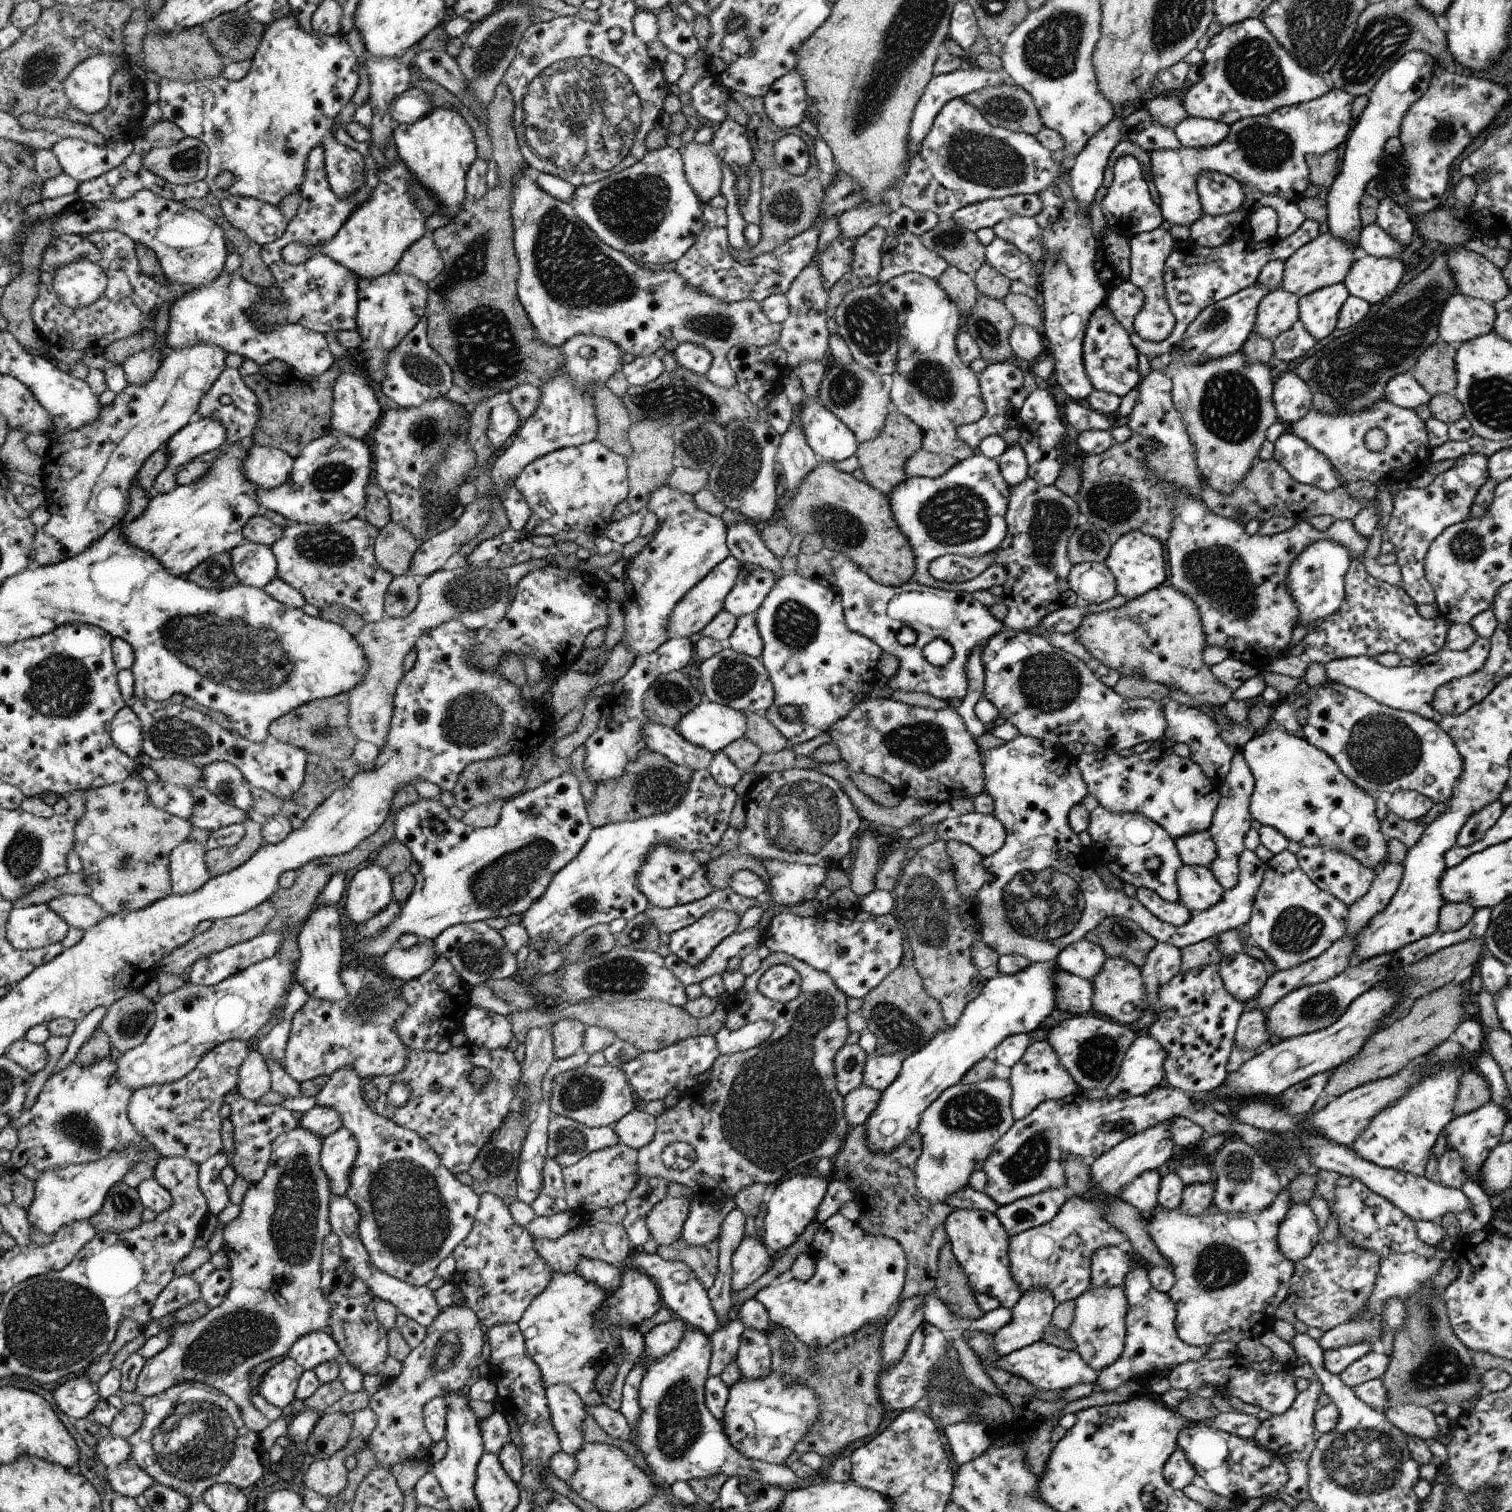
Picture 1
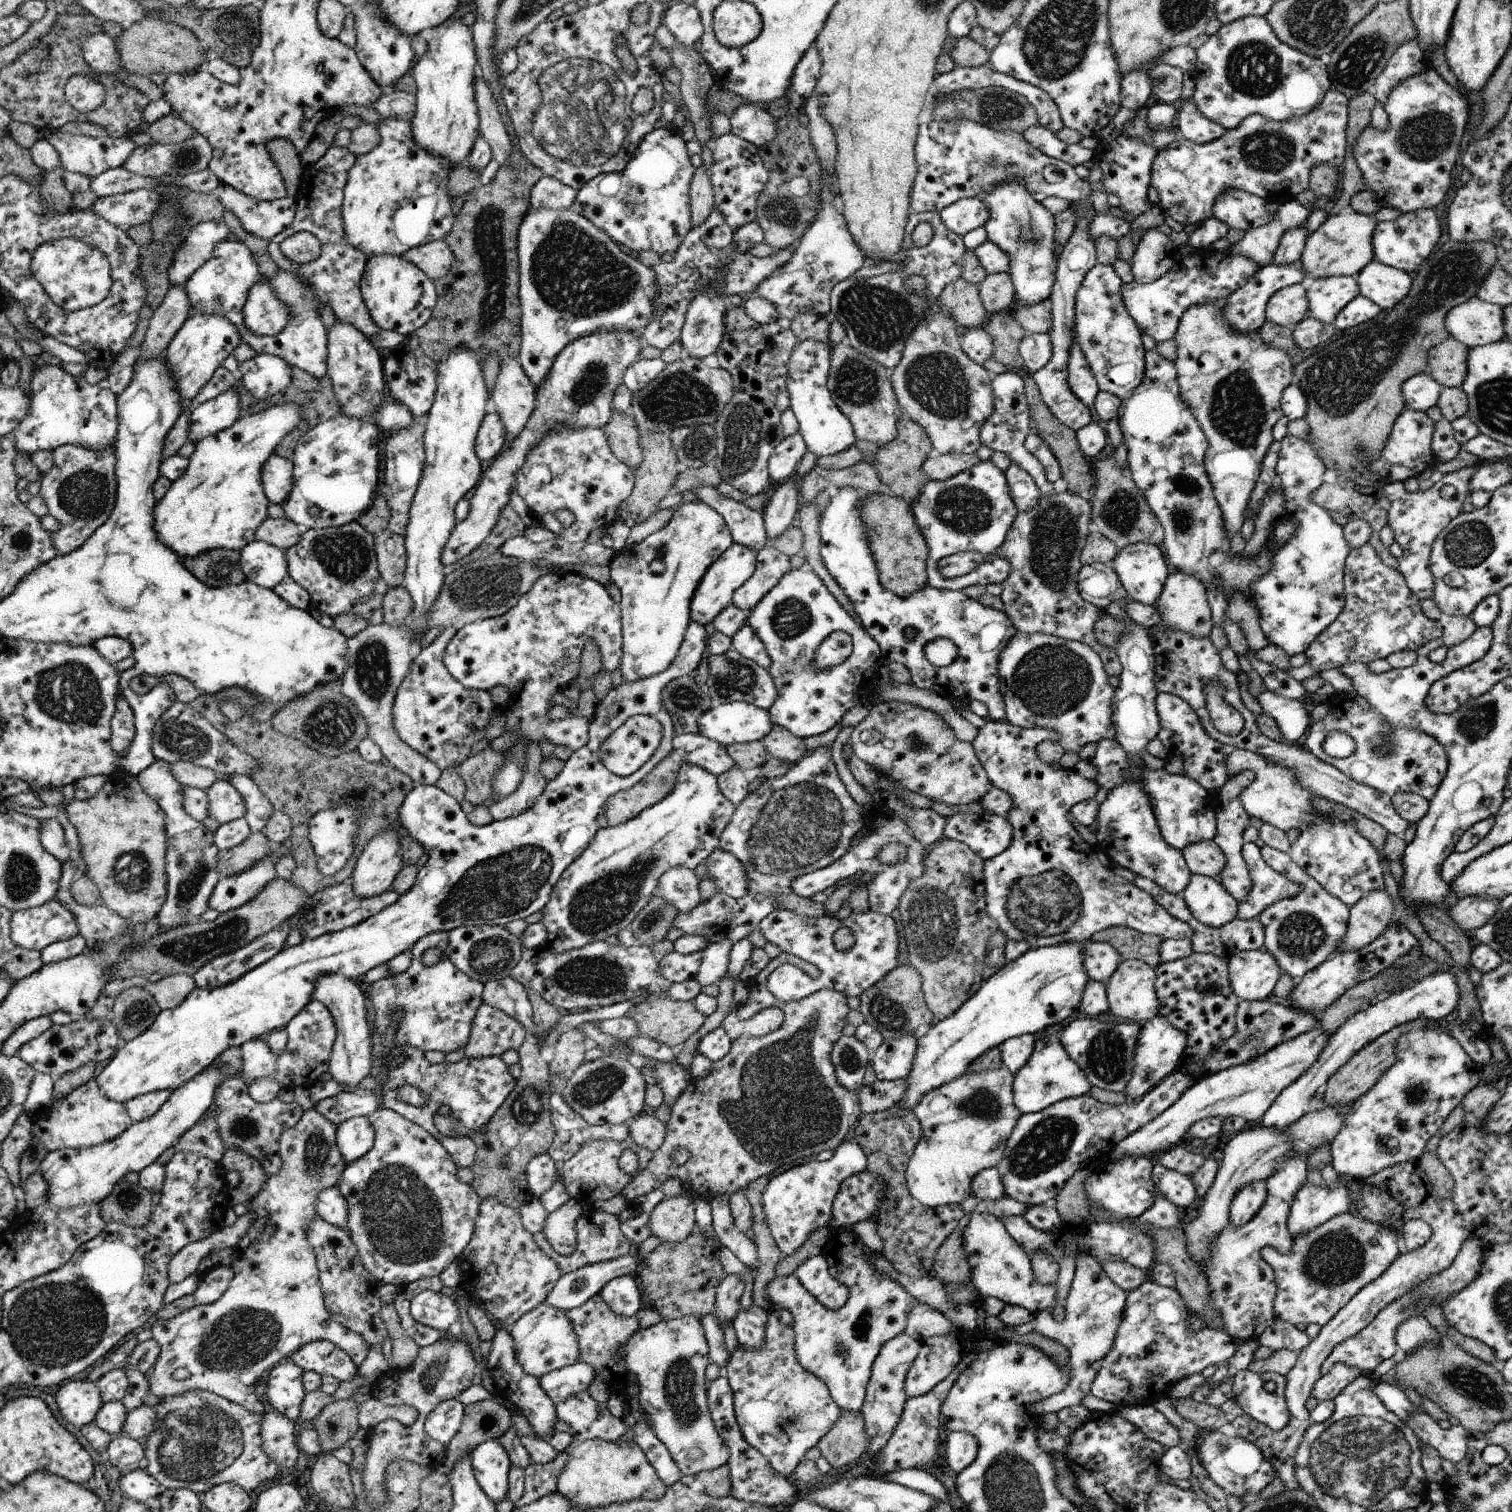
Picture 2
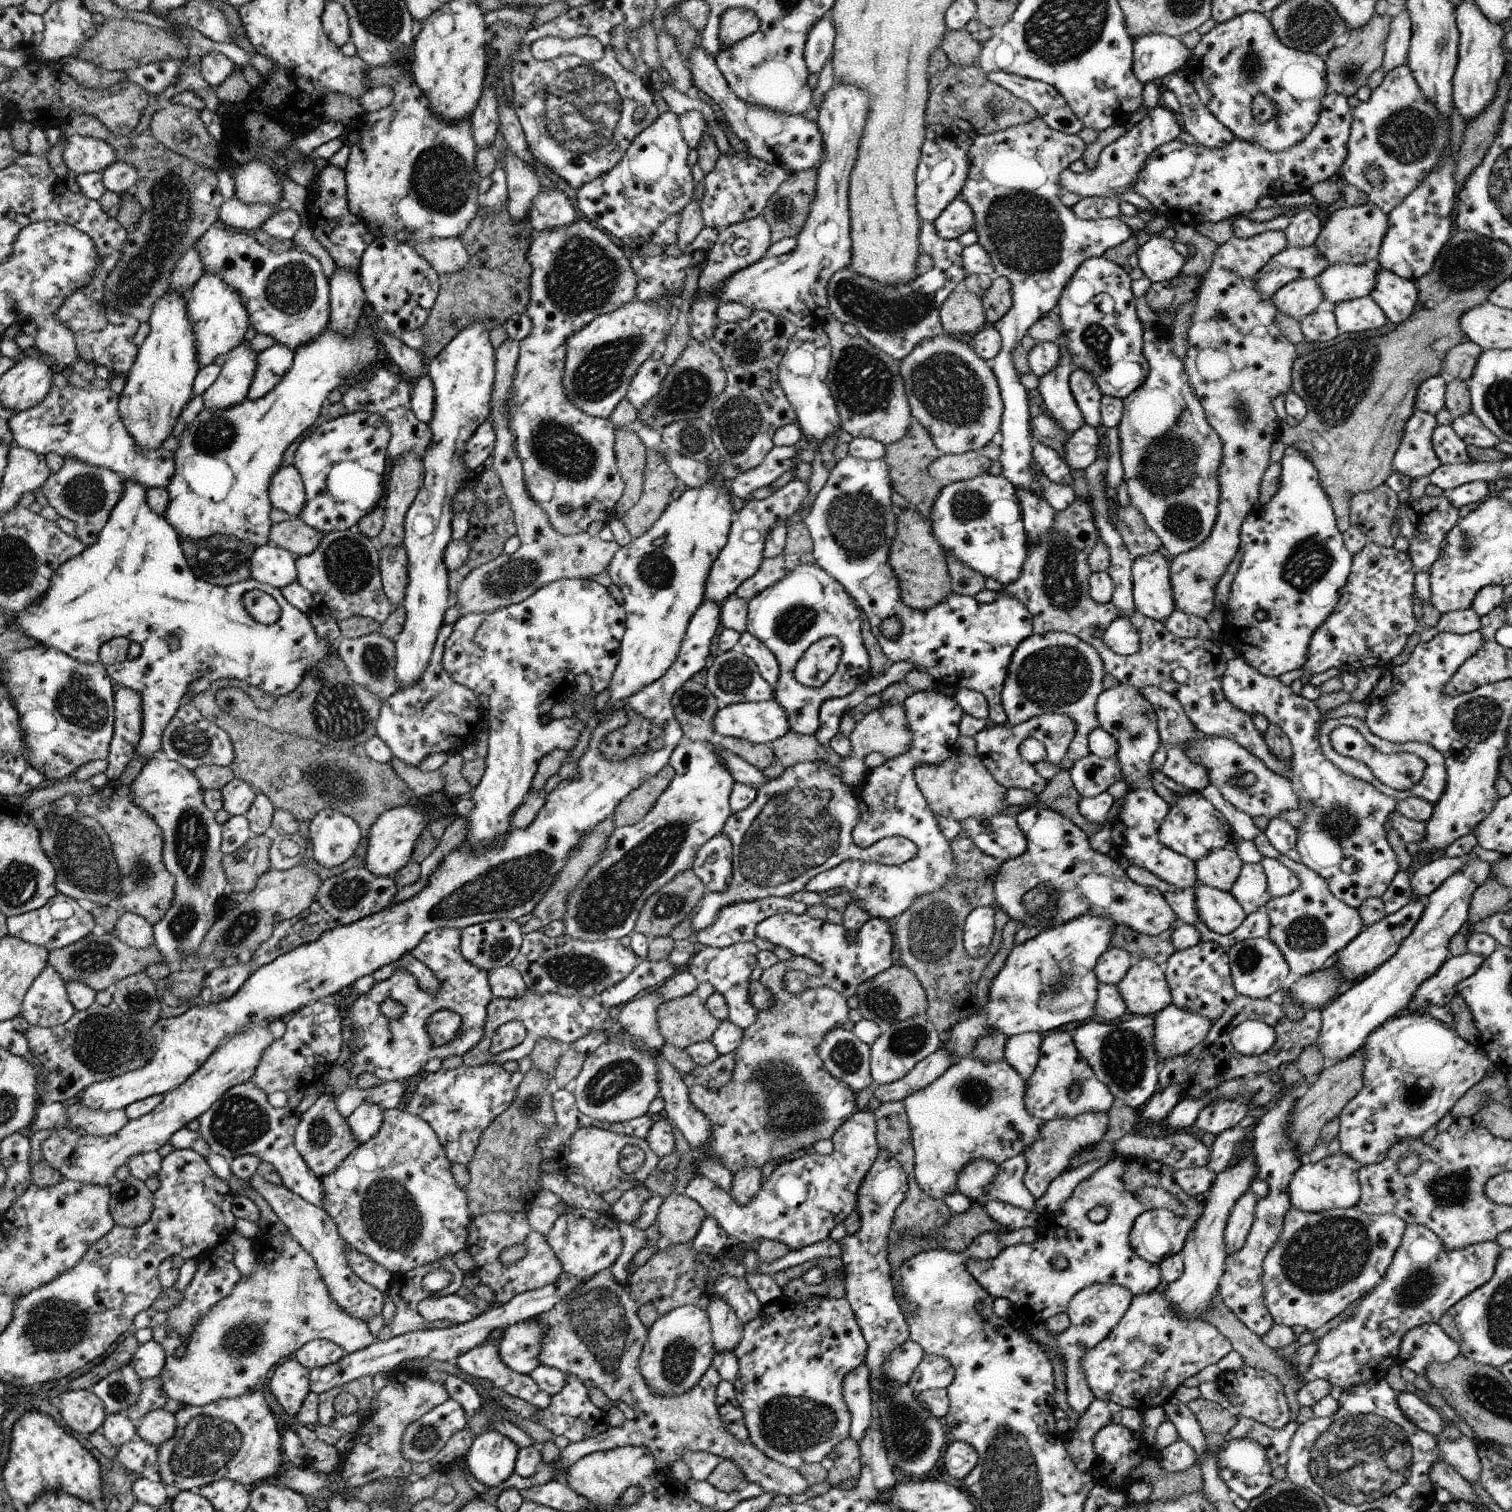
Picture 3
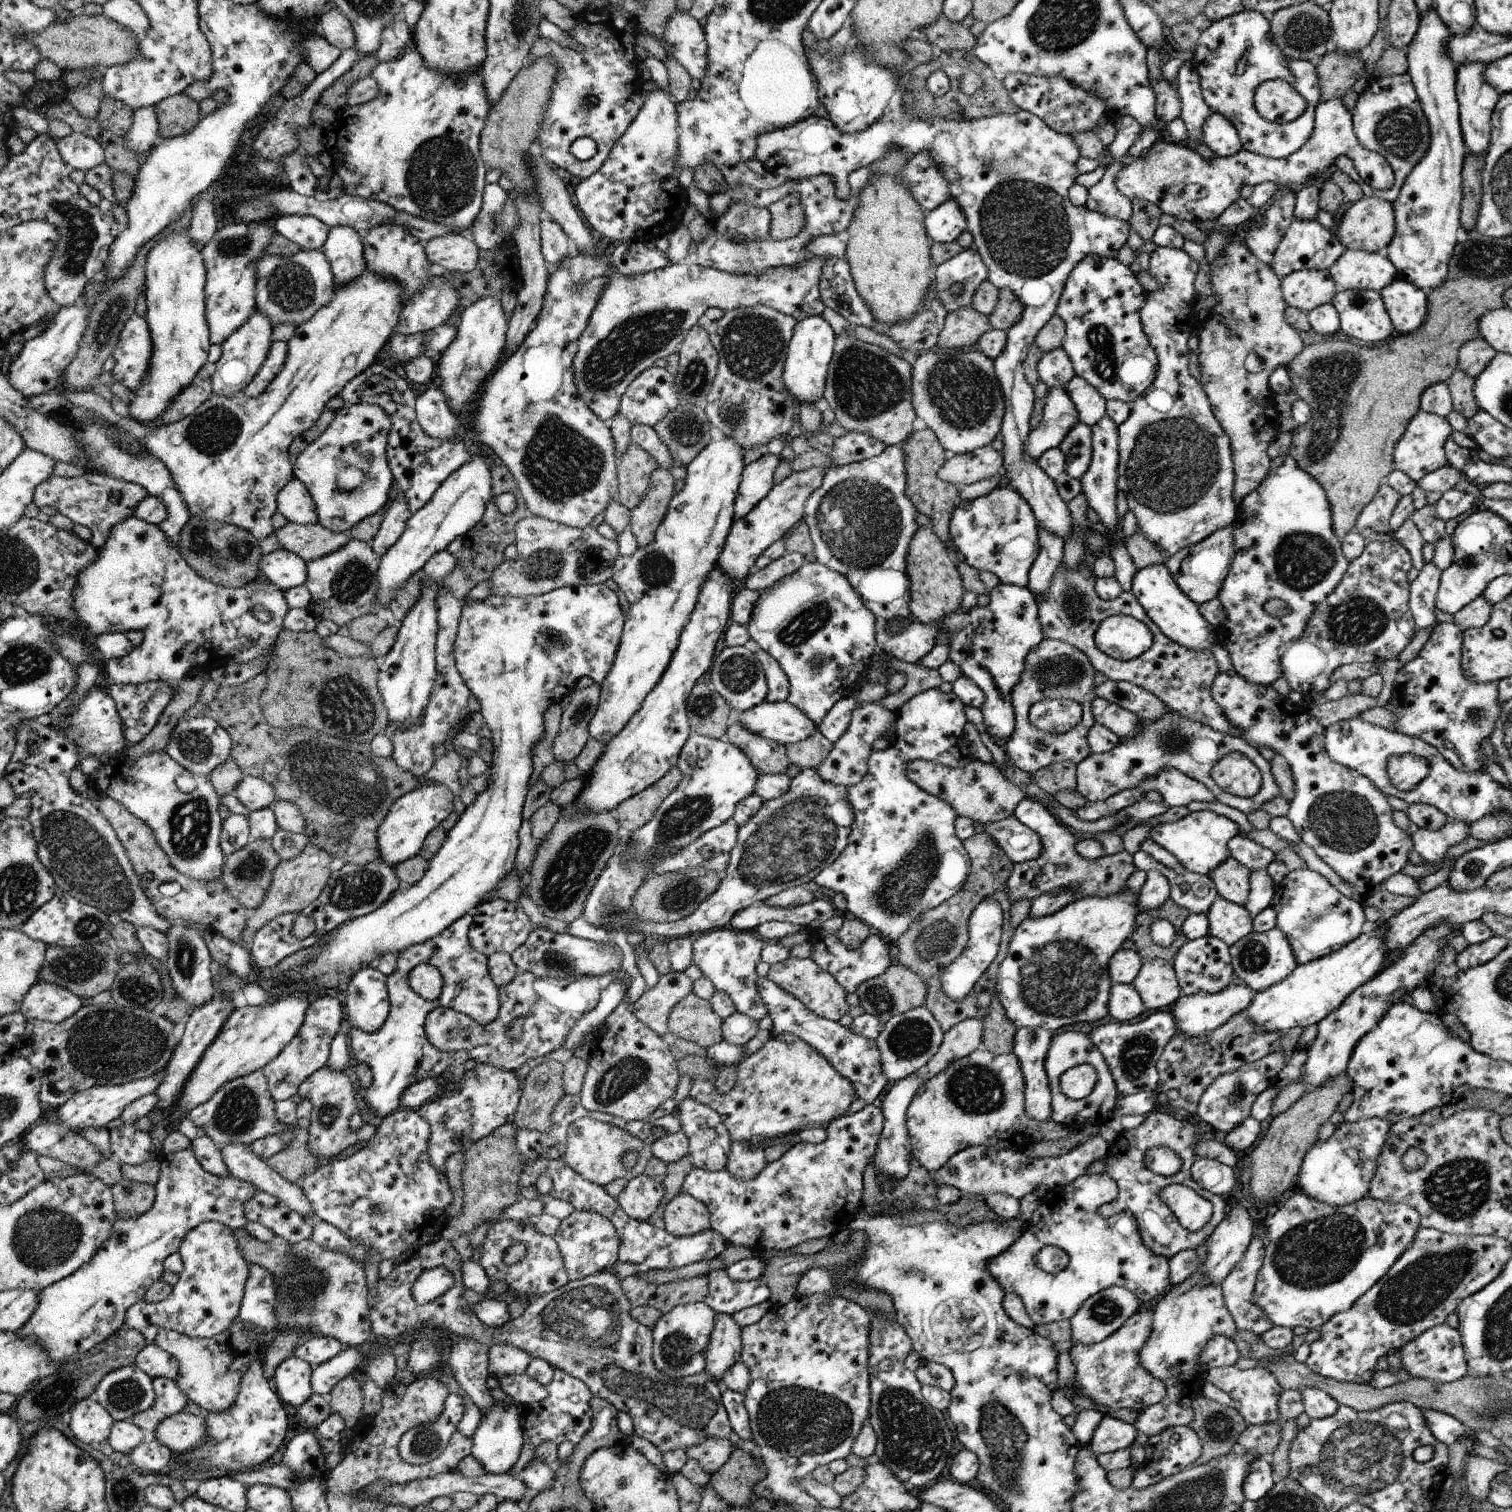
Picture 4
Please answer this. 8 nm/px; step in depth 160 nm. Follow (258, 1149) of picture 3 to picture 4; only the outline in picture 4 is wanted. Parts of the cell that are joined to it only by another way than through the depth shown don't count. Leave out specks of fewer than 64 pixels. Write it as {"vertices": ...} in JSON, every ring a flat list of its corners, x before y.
{"vertices":[[261,1070,226,1083,208,1102,193,1108,188,1118,199,1133,209,1136,219,1149,232,1143,251,1144,258,1138,282,1134,290,1128,277,1116,276,1100]]}

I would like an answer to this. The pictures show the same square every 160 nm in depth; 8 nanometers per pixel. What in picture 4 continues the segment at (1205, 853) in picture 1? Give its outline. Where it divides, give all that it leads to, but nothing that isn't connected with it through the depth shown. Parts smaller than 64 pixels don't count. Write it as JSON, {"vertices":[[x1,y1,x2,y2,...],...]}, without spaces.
{"vertices":[[1230,856,1218,863,1208,876,1214,882,1218,895,1236,904,1244,905,1249,893,1250,873,1250,869]]}

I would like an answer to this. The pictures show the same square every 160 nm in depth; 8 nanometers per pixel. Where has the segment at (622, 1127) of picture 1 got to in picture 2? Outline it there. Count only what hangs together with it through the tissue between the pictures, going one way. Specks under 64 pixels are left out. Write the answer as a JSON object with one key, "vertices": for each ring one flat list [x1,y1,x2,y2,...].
{"vertices":[[646,1110,636,1115,628,1125,629,1138,638,1146,657,1151,664,1142,666,1134,665,1123]]}

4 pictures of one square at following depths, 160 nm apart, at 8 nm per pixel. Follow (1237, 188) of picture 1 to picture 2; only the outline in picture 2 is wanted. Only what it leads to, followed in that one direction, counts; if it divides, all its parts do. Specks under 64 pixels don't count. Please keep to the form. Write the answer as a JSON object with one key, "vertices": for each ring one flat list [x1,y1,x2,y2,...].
{"vertices":[[1240,189,1224,191,1213,204,1213,216,1224,221,1229,228,1241,228,1248,231,1254,226,1262,226,1275,215,1265,207,1266,201,1259,196]]}

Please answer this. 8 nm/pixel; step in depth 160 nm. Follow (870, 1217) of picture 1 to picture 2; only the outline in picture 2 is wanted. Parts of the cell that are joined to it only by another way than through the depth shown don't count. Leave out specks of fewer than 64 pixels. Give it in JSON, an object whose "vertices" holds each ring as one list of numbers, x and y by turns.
{"vertices":[[894,1106,872,1115,862,1114,853,1130,854,1137,852,1140,861,1146,868,1158,868,1167,865,1168,865,1171,877,1176,878,1180,885,1183,884,1192,881,1194,882,1201,875,1206,875,1213,871,1218,872,1222,876,1224,876,1232,883,1242,883,1249,880,1254,886,1257,900,1274,910,1278,932,1278,937,1248,953,1234,965,1211,956,1203,930,1208,929,1205,923,1205,917,1197,911,1195,905,1170,923,1133,918,1117,912,1111,898,1111]]}

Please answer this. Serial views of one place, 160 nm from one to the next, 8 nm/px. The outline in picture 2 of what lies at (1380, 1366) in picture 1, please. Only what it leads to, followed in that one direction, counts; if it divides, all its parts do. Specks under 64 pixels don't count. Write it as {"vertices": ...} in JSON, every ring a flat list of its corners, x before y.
{"vertices":[[1344,1363,1334,1364,1334,1366,1322,1375,1312,1389,1312,1396,1320,1401,1333,1400,1338,1394,1358,1377,1363,1376,1356,1367,1345,1365]]}

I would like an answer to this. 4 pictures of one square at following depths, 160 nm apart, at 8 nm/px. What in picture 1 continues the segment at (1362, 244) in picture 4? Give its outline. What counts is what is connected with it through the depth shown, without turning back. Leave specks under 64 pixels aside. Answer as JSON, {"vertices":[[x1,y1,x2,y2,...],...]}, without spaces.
{"vertices":[[1327,232,1301,246,1284,261,1283,279,1280,286,1300,298,1318,289,1342,283,1349,268,1360,254,1358,245,1350,245,1348,241,1338,240]]}

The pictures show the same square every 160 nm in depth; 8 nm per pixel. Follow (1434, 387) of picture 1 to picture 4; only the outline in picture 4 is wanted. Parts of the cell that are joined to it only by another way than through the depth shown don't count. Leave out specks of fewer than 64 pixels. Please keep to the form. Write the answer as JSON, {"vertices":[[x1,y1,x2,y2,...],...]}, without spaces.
{"vertices":[[1482,337,1465,342,1458,351,1457,370,1464,371,1476,378,1487,364,1497,355,1497,350,1492,348]]}

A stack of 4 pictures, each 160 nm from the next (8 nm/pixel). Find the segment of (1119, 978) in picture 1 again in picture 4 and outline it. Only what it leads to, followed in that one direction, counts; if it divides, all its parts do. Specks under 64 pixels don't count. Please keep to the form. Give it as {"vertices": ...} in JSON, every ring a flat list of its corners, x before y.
{"vertices":[[1162,959,1143,963,1131,983,1147,1010,1168,1010,1182,995,1173,963]]}

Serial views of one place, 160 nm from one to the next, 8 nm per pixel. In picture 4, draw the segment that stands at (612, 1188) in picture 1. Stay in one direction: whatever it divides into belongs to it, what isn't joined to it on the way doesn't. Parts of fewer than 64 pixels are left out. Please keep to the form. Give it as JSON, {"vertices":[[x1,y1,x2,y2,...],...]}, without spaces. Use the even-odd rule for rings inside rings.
{"vertices":[[582,1117,572,1124,569,1128,569,1143,565,1150,562,1159,566,1164,570,1164,586,1180,602,1186,616,1179,629,1181,644,1174,646,1163,653,1157,652,1148,645,1141,635,1137,626,1129,592,1117],[626,1150,635,1150,639,1154,637,1163,630,1170,622,1164,621,1158]]}

